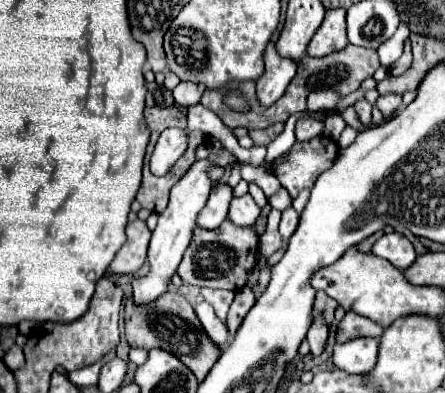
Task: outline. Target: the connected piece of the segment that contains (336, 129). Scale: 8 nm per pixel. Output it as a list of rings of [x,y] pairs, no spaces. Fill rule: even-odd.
[[[329,115],[329,117],[325,119],[325,131],[323,131],[323,135],[331,137],[333,141],[337,141],[343,129],[345,129],[343,117],[341,117],[341,115]]]

